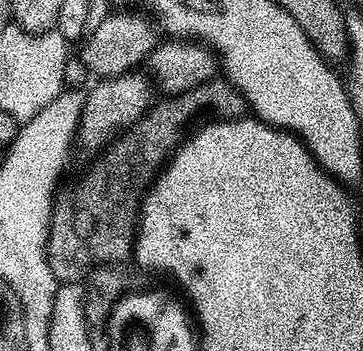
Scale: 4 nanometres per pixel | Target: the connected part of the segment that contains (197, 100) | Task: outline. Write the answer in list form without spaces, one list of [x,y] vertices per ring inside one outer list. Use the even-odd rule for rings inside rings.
[[[220,76],[198,84],[198,88],[190,88],[190,92],[173,94],[160,101],[119,138],[109,142],[97,157],[101,158],[64,195],[61,193],[55,199],[48,224],[47,251],[50,268],[60,282],[83,279],[93,264],[120,264],[123,258],[133,257],[138,225],[136,182],[147,183],[164,169],[176,147],[193,129],[192,121],[203,110],[208,120],[243,118],[250,110],[240,89]]]

